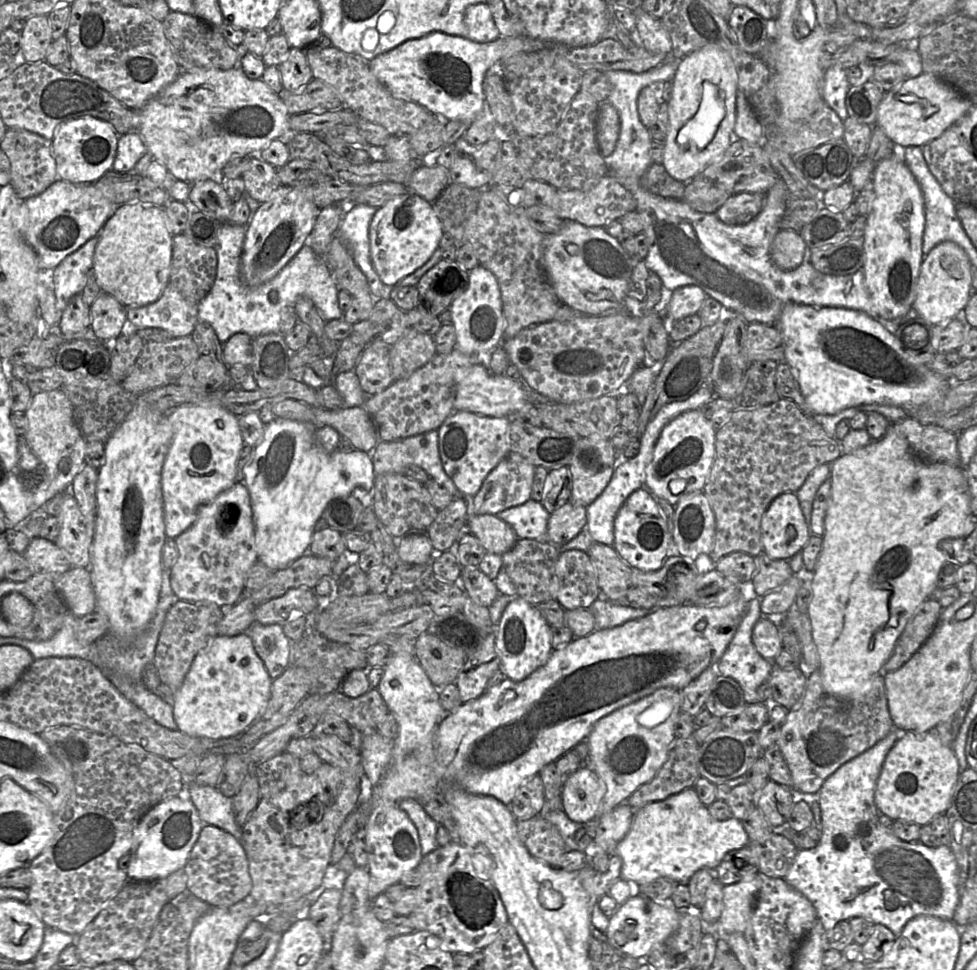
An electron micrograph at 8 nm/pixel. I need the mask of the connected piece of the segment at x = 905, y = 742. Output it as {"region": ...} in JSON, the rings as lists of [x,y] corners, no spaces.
{"region":[[[935,728],[927,732],[907,733],[888,752],[880,771],[874,803],[880,813],[893,821],[920,826],[946,813],[951,805],[961,770],[951,747],[945,746]]]}

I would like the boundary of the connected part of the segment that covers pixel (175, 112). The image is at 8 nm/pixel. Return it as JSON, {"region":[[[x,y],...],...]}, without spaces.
{"region":[[[239,66],[226,71],[204,68],[181,71],[181,74],[174,82],[166,86],[159,94],[149,100],[138,113],[140,116],[140,125],[137,132],[143,138],[147,151],[151,153],[153,159],[161,163],[178,180],[191,184],[203,180],[212,180],[221,184],[223,183],[222,169],[233,158],[259,154],[273,140],[284,138],[291,134],[289,126],[291,115],[283,101],[282,94],[273,92],[261,79],[249,79]]]}

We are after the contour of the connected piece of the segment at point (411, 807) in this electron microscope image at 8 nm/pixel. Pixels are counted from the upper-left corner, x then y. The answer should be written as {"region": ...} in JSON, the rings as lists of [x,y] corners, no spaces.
{"region":[[[413,798],[402,799],[397,804],[417,828],[422,857],[436,849],[438,847],[436,832],[439,825],[426,813],[422,804]]]}

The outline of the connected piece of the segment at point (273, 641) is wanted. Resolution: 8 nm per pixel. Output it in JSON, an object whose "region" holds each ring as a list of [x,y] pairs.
{"region":[[[253,623],[246,633],[270,678],[279,677],[291,664],[292,642],[284,634],[283,627]]]}

